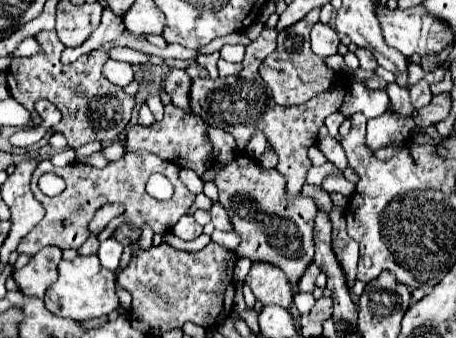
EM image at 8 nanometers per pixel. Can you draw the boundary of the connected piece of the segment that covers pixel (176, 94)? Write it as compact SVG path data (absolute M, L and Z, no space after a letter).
M173 68L165 76L165 92L171 96L173 104L185 112L189 112L189 84L191 78L185 70L179 68Z

